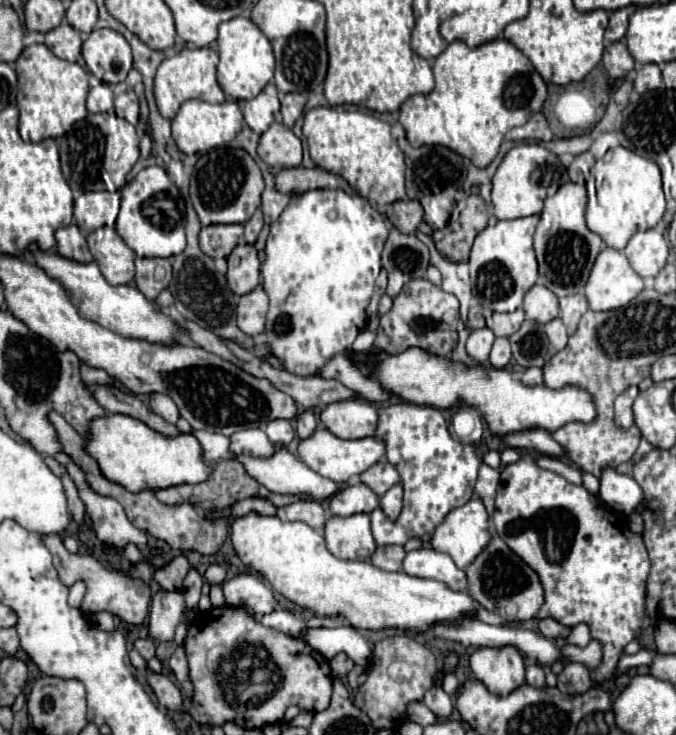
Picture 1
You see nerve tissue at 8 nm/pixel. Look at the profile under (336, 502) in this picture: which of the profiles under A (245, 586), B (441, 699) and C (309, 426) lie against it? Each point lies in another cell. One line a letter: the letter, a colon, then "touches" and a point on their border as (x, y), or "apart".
A: apart
B: apart
C: apart

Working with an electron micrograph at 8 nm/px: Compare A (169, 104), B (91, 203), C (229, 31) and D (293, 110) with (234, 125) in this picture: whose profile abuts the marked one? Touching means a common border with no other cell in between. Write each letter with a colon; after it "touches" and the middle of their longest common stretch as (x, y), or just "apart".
A: touches (198, 99)
B: apart
C: touches (233, 99)
D: apart

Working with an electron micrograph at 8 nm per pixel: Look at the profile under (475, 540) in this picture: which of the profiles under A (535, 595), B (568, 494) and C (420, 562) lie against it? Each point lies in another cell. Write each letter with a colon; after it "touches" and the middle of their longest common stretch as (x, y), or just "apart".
A: touches (481, 551)
B: touches (490, 523)
C: touches (449, 556)

